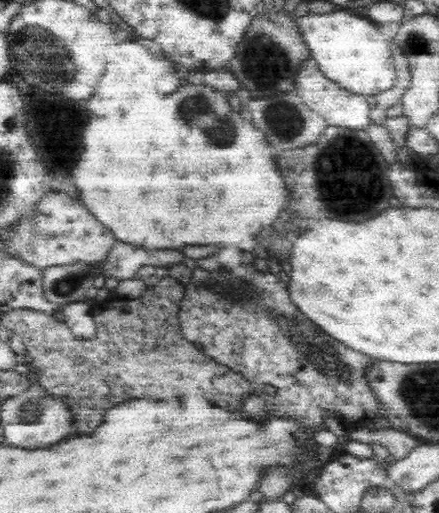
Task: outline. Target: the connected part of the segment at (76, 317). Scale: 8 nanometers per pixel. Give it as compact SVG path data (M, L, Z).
M75 302L61 307L65 315L65 327L79 339L93 339L97 322L91 302Z

